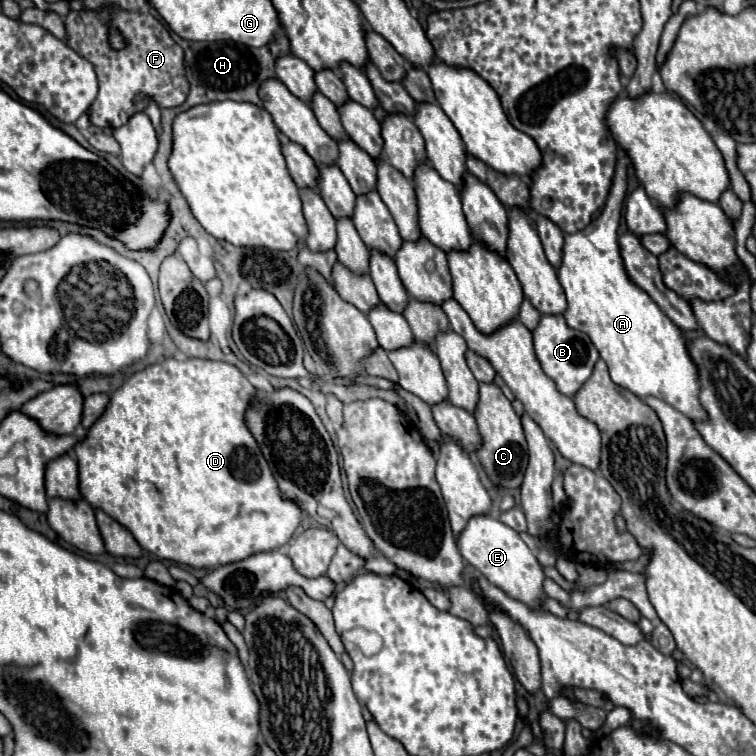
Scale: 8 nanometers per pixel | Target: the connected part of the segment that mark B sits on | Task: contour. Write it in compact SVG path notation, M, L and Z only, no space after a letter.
M542 314L532 336L534 336L534 354L536 354L544 374L556 382L556 386L562 394L574 396L578 392L578 388L590 378L592 368L594 368L596 360L600 358L592 340L584 332L568 328L562 314Z

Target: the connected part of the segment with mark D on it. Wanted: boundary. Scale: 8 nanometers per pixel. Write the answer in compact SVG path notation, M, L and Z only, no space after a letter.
M166 358L166 360L170 360L170 362L162 360L158 364L146 366L140 372L134 372L118 390L114 390L110 394L104 414L92 424L86 438L74 446L76 458L78 458L78 480L80 480L82 498L90 506L104 510L108 516L118 520L126 530L130 530L130 534L136 538L136 542L142 546L142 550L152 552L160 560L172 560L178 564L188 564L192 568L216 568L220 564L240 562L252 554L276 550L276 548L288 544L296 526L300 524L302 510L298 508L296 502L284 500L280 496L268 462L260 456L252 434L244 426L244 410L246 410L250 398L254 396L252 384L246 380L246 376L236 366L226 364L226 362L204 360L204 358L188 358L184 362L174 360L174 358Z

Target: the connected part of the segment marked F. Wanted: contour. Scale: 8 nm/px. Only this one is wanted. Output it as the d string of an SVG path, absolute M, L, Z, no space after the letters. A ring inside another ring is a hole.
M118 8L102 12L70 10L70 14L64 18L64 24L66 44L94 66L94 72L100 82L100 92L88 108L92 126L104 130L118 128L128 122L134 112L144 110L150 100L158 102L160 108L180 106L186 100L190 86L182 66L184 52L152 14L124 12ZM106 26L124 26L124 38L136 42L132 42L124 50L112 50L108 44Z

